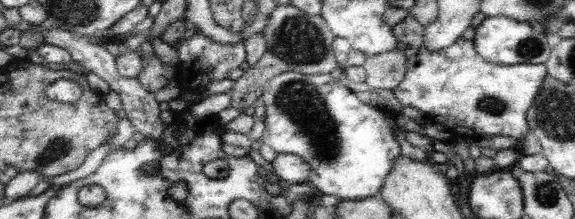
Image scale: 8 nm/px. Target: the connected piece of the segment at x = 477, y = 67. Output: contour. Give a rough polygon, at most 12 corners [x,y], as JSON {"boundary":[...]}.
{"boundary":[[461,37],[409,57],[405,107],[522,141],[546,64],[489,63]]}

